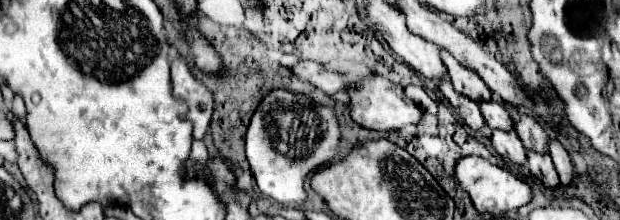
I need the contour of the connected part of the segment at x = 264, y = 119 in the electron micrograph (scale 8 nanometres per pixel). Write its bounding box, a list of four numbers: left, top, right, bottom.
[246,89,340,203]

